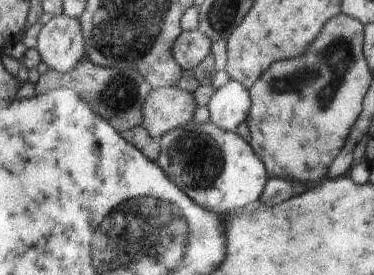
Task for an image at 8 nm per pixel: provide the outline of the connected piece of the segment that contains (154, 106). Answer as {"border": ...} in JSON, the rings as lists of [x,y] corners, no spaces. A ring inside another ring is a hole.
{"border":[[[179,86],[153,89],[144,103],[141,126],[160,139],[176,127],[193,122],[197,107],[194,95]]]}

